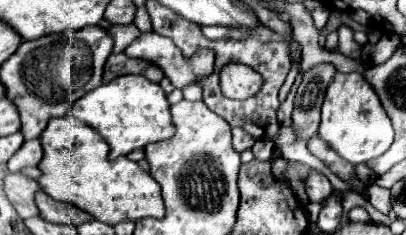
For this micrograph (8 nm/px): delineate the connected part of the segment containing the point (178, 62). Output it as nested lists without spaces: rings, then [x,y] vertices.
[[[156,32],[140,34],[138,40],[134,40],[126,48],[126,56],[148,60],[150,64],[158,66],[164,76],[176,86],[182,88],[190,82],[196,82],[202,76],[208,76],[214,70],[214,54],[212,50],[204,50],[204,62],[202,66],[192,60],[184,60],[180,50],[172,44],[172,40],[166,40],[164,36]]]

